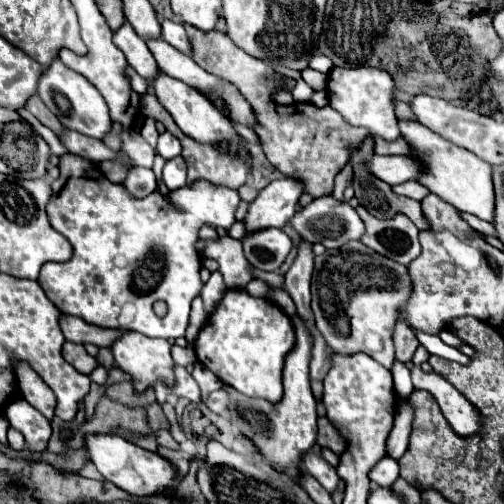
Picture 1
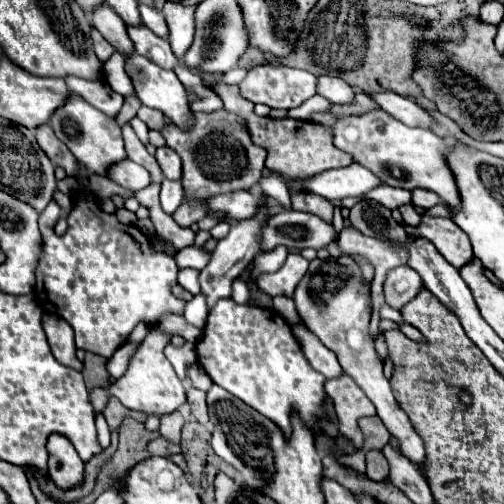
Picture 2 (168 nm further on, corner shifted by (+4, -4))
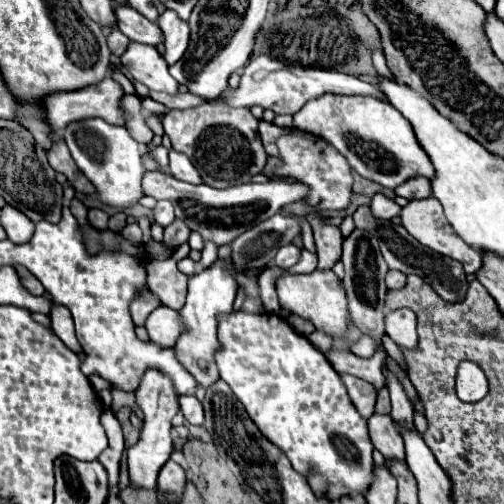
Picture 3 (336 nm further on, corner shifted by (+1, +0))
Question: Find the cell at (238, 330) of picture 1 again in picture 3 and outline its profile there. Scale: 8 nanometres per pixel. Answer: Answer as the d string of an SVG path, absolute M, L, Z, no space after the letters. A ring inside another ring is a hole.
M237 311L221 315L217 335L221 349L215 353L215 361L221 379L243 403L247 415L257 425L261 435L287 455L295 471L307 477L315 495L325 497L331 503L343 497L363 497L373 483L373 445L365 419L353 407L339 373L335 373L325 355L315 349L307 337L299 335L287 321L271 313L251 315Z

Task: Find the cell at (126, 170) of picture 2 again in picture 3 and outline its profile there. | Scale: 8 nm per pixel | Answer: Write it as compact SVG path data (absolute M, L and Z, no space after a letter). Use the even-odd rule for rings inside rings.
M161 171L145 173L143 189L145 189L145 195L151 195L153 199L171 201L177 209L175 211L177 219L185 221L191 231L197 231L203 237L203 241L211 241L219 247L229 245L243 231L269 219L283 205L303 199L309 191L305 185L299 185L287 179L273 179L267 183L245 183L245 185L235 185L229 189L213 189L207 185L191 185L191 183L179 181L173 175L167 175Z

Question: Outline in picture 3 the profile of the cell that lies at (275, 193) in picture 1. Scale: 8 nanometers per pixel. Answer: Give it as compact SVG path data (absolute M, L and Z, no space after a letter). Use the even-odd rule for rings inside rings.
M221 259L213 267L201 271L189 279L187 303L179 311L185 329L175 343L175 357L179 359L179 363L183 363L183 367L187 367L187 371L191 371L191 375L197 381L197 387L201 387L201 389L207 389L211 383L219 381L219 371L215 367L215 357L213 357L215 351L219 349L217 317L233 311L233 299L235 299L237 287L239 285L235 281L233 265L229 261L221 261Z

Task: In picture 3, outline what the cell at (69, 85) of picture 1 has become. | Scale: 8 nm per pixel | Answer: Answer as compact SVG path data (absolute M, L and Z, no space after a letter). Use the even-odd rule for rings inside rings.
M85 119L79 123L69 123L63 131L63 139L83 175L95 185L99 199L121 211L139 203L145 195L141 187L143 163L141 163L141 145L129 135L125 127L113 127L103 119Z

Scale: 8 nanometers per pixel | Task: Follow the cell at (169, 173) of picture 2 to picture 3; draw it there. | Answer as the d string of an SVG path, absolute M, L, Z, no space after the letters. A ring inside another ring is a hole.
M169 151L169 169L171 169L171 175L179 181L187 181L187 183L193 183L193 185L199 185L203 183L199 171L195 171L193 163L183 155L183 153L177 153L177 151Z

